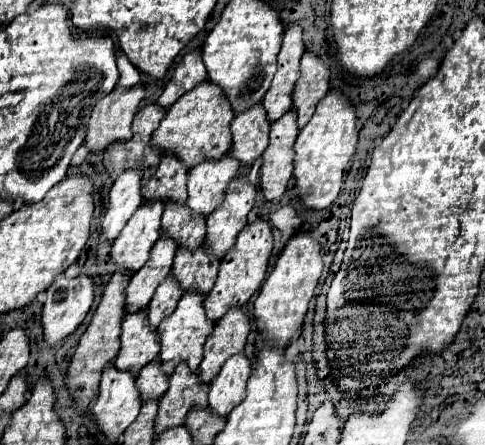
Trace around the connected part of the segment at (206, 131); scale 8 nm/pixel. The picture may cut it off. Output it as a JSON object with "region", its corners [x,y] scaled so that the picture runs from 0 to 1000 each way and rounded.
{"region":[[[419,182],[410,196],[377,213],[336,263],[328,290],[311,308],[311,326],[328,335],[340,348],[361,348],[365,357],[377,357],[377,371],[386,380],[398,380],[402,371],[431,362],[431,357],[456,357],[472,330],[476,330],[476,267],[480,249],[460,222],[460,204],[443,196],[431,182]]]}

